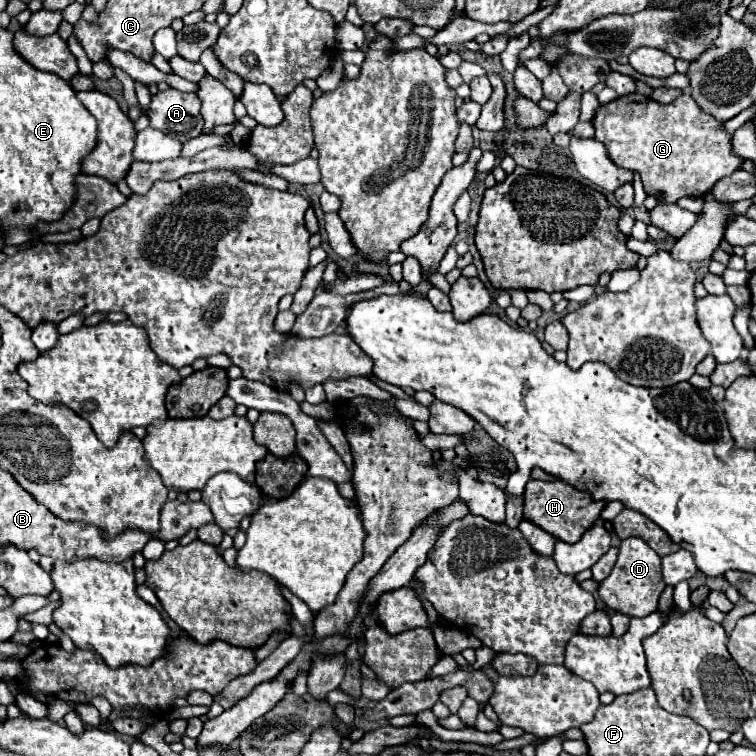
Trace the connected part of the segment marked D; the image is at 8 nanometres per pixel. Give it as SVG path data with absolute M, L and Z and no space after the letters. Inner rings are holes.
M630 537L622 541L618 561L612 567L610 575L600 583L598 595L610 611L622 611L630 617L644 617L658 609L658 599L664 587L666 583L662 581L660 555L656 555L656 551L652 551L652 547L644 543L644 539Z

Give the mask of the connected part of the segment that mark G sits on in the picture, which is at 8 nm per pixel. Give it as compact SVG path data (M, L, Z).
M632 93L618 97L596 109L592 119L596 139L608 147L608 155L620 167L640 173L648 195L662 193L662 201L676 203L680 197L702 197L712 185L730 175L742 163L730 149L730 133L724 133L720 121L700 111L688 93L662 105L646 95Z

